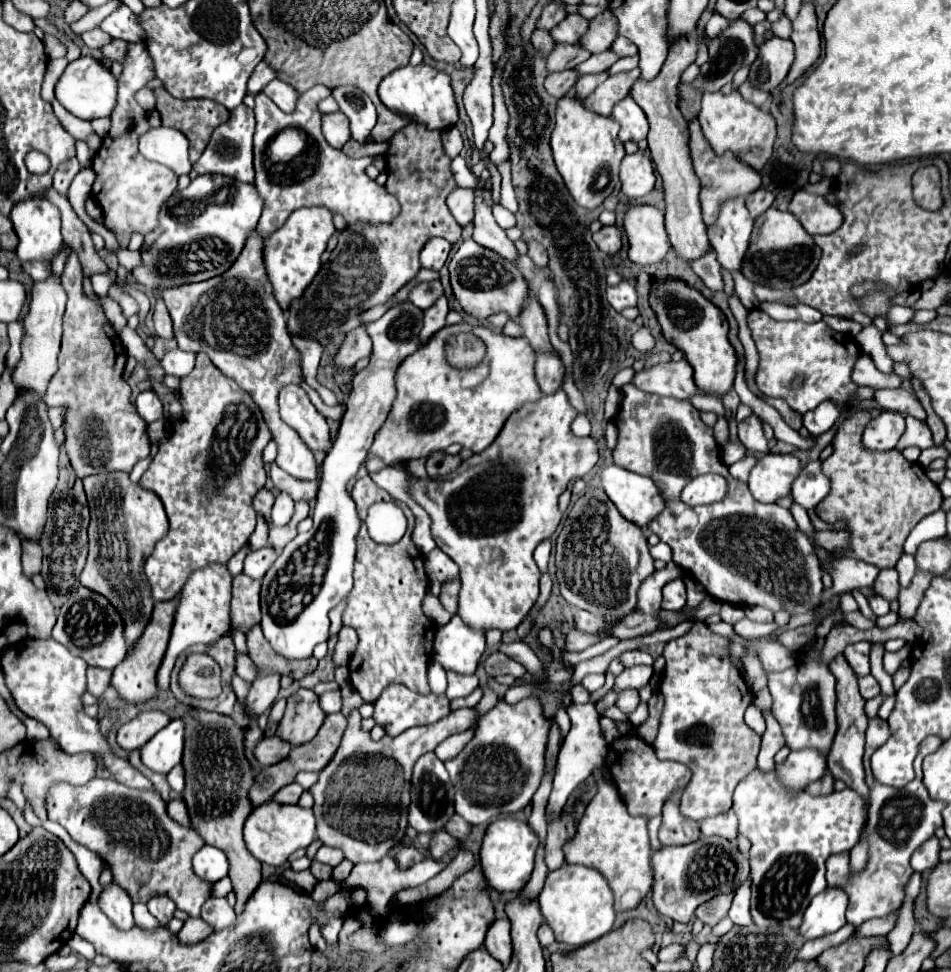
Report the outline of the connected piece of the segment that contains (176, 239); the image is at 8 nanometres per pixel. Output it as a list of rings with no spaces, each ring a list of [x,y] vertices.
[[[220,174],[194,178],[188,188],[174,192],[162,206],[160,226],[144,240],[144,264],[134,270],[136,282],[164,290],[224,274],[240,256],[248,236],[256,230],[262,208],[264,200],[260,200],[254,184],[244,184]]]

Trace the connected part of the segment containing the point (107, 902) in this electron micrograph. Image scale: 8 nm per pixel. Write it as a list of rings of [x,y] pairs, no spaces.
[[[108,884],[102,888],[100,900],[98,900],[100,910],[116,924],[120,930],[134,928],[134,918],[132,918],[132,900],[126,890],[122,890],[116,884]]]

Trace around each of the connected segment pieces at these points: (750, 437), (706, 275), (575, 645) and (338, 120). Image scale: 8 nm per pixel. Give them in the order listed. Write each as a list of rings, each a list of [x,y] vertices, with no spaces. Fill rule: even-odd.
[[[756,414],[738,422],[738,438],[750,452],[756,452],[756,454],[768,452],[768,440],[764,438],[764,432],[762,432],[762,420]]]
[[[714,248],[706,250],[700,258],[694,258],[692,260],[692,270],[706,282],[706,286],[710,290],[722,290],[724,288],[722,276],[720,276],[720,264],[716,260]]]
[[[570,630],[568,636],[566,636],[566,650],[568,652],[582,652],[596,642],[600,642],[600,632],[588,634],[588,632],[582,632],[582,630]]]
[[[342,112],[322,116],[322,134],[332,148],[342,148],[350,140],[348,118]]]

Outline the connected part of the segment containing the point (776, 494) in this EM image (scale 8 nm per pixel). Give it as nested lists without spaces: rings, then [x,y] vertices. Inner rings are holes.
[[[766,454],[750,472],[750,492],[758,502],[776,502],[790,494],[792,482],[800,474],[802,464],[792,454]]]

